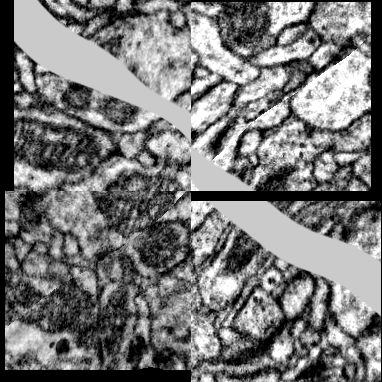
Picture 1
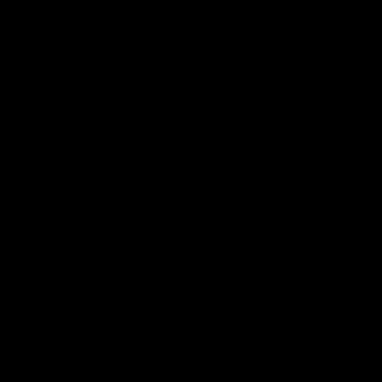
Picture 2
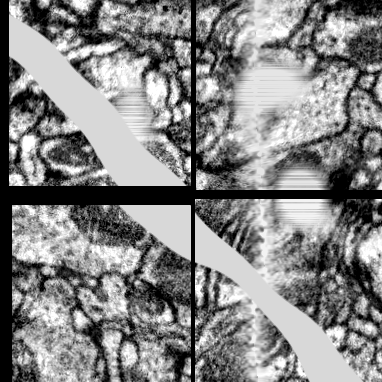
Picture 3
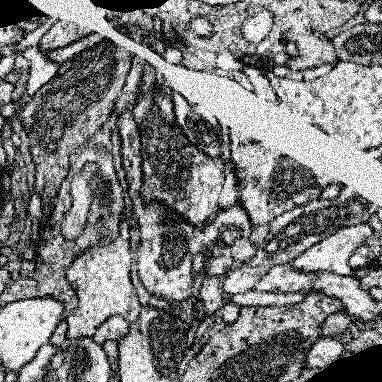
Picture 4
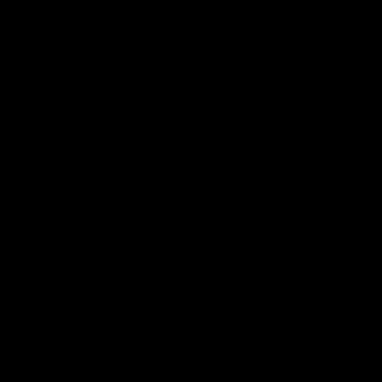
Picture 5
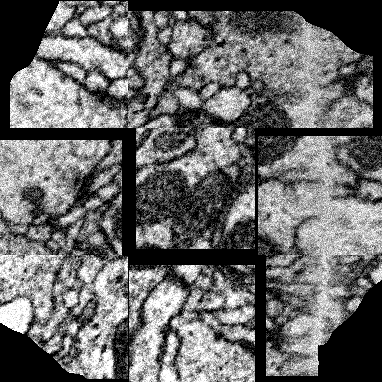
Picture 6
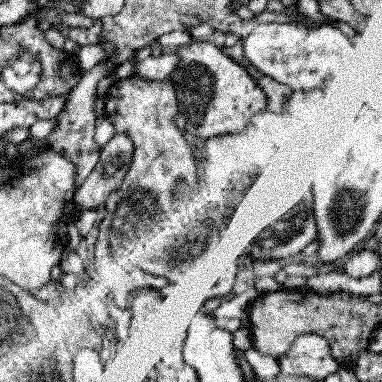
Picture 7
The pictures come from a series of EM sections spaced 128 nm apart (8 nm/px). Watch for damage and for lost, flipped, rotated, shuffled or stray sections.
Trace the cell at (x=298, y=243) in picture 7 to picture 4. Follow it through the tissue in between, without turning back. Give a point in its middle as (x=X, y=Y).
(x=99, y=274)

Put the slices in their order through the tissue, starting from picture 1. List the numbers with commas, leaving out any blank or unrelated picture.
1, 3, 4, 6, 7

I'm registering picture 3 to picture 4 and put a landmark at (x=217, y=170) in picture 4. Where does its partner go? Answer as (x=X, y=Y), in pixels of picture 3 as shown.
(x=137, y=270)

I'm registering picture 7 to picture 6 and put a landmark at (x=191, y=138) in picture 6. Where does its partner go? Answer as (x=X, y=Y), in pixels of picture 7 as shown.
(x=142, y=134)

